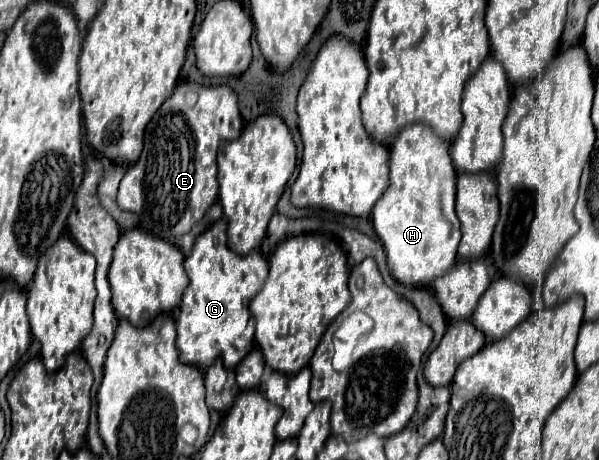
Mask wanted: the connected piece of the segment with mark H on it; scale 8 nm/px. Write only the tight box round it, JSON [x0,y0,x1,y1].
[372,125,460,285]

